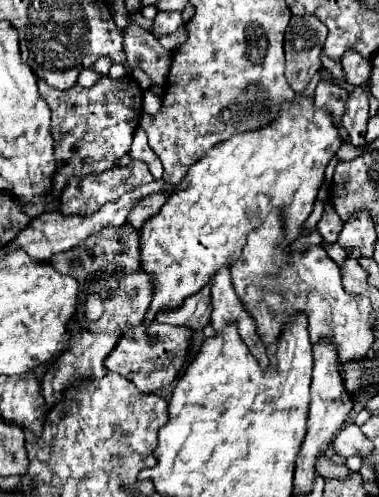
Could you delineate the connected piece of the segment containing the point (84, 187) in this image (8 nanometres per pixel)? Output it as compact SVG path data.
M131 160L131 163L125 167L113 167L107 172L101 172L101 174L91 174L91 176L83 176L83 178L69 178L69 182L67 182L67 186L63 188L63 194L61 194L59 210L63 214L87 216L87 214L93 214L101 204L105 204L109 200L115 200L126 192L151 181L153 181L153 176L147 164L141 160Z

